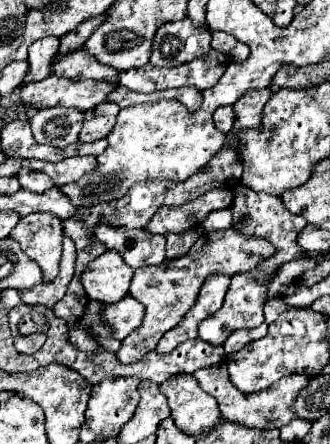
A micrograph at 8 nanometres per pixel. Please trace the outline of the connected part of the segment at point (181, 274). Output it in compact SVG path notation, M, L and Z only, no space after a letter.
M224 229L214 233L204 233L202 241L190 249L190 253L178 257L178 259L166 259L158 267L140 267L136 269L130 285L130 295L138 299L146 307L146 317L134 333L130 333L124 341L116 357L122 363L136 363L146 353L154 351L160 337L170 331L178 321L188 313L188 309L196 303L196 297L200 293L202 283L210 275L228 275L248 271L262 259L270 257L274 253L274 247L266 239L256 237L242 237L236 229Z

